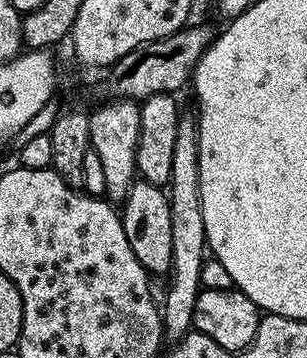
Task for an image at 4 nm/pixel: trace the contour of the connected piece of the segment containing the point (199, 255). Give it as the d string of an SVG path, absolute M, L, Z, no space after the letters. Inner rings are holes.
M182 114L175 129L175 154L171 160L171 177L167 184L171 211L172 269L165 303L161 307L163 331L171 341L181 339L193 323L195 301L202 288L201 273L206 258L206 229L203 225L203 205L199 189L199 137L197 120L192 114Z

